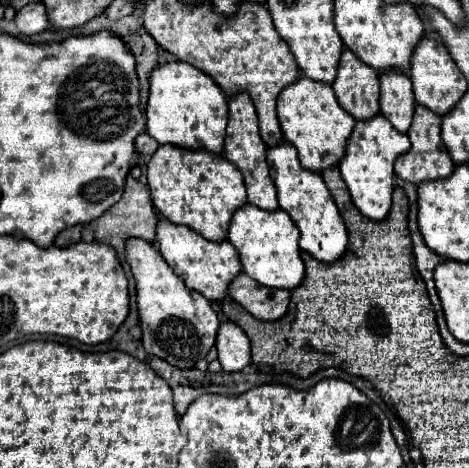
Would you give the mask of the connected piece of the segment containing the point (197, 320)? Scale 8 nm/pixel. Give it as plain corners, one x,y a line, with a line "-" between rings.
132,238
126,244
126,260
136,278
136,298
142,324
142,342
148,354
158,356
180,370
190,370
198,360
206,358
216,342
220,320
208,300
198,292
192,292
172,272
154,244

